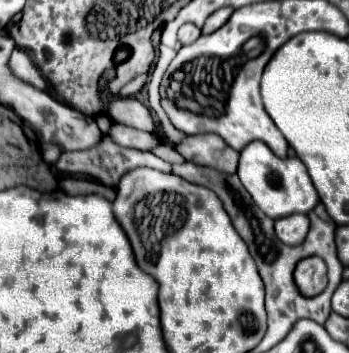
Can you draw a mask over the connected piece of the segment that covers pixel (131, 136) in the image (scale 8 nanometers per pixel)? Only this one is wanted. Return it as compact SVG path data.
M112 125L110 137L122 147L132 147L132 149L142 149L142 151L148 151L154 145L162 145L162 141L156 133L138 131L138 129L132 129L126 125Z

